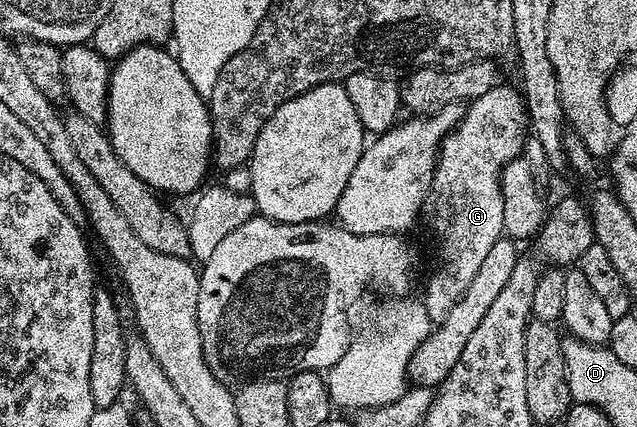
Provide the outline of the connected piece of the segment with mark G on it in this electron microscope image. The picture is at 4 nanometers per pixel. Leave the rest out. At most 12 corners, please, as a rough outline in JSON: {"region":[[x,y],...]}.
{"region":[[494,84],[441,141],[423,206],[425,316],[448,315],[503,237],[501,173],[527,138]]}

